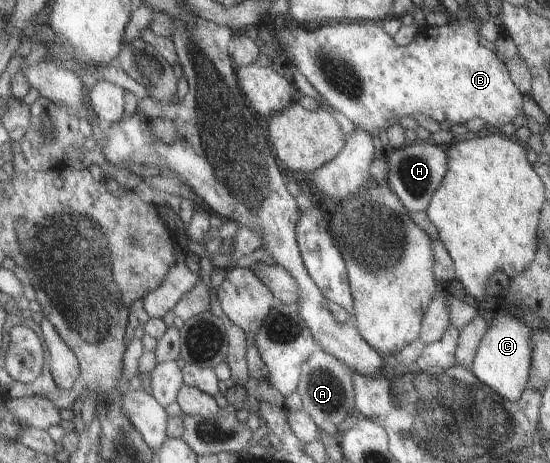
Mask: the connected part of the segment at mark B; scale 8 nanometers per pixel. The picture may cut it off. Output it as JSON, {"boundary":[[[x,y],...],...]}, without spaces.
{"boundary":[[[373,20],[331,22],[315,30],[299,24],[291,27],[278,24],[273,27],[279,41],[278,49],[288,56],[288,62],[306,77],[329,107],[339,111],[345,119],[369,135],[374,129],[387,129],[394,124],[396,117],[402,118],[403,115],[423,114],[433,121],[450,121],[451,124],[465,124],[469,119],[479,117],[485,121],[486,129],[497,130],[522,112],[523,95],[513,85],[504,61],[497,57],[493,49],[479,45],[479,35],[468,21],[424,25],[404,46],[395,45],[387,35],[375,37]]]}

